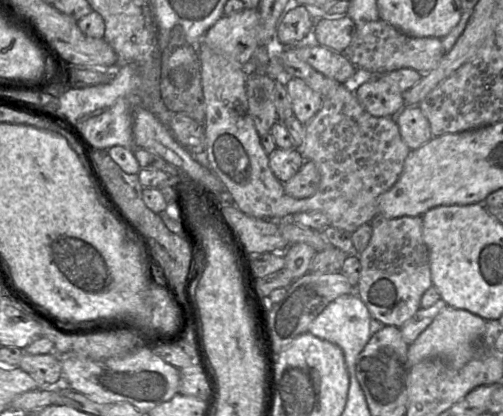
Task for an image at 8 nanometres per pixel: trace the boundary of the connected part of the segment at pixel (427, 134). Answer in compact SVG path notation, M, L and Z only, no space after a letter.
M405 106L396 118L404 143L415 150L432 139L429 121L418 106Z

